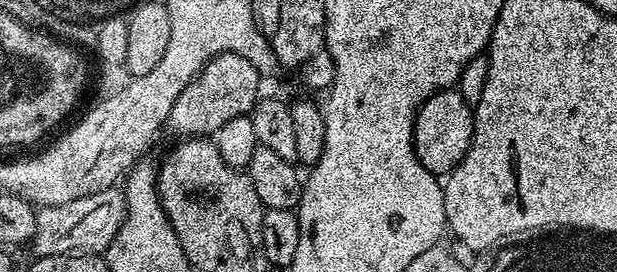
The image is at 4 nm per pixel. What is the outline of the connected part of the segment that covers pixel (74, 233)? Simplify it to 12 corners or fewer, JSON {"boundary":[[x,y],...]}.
{"boundary":[[121,187],[37,209],[33,255],[105,254]]}

